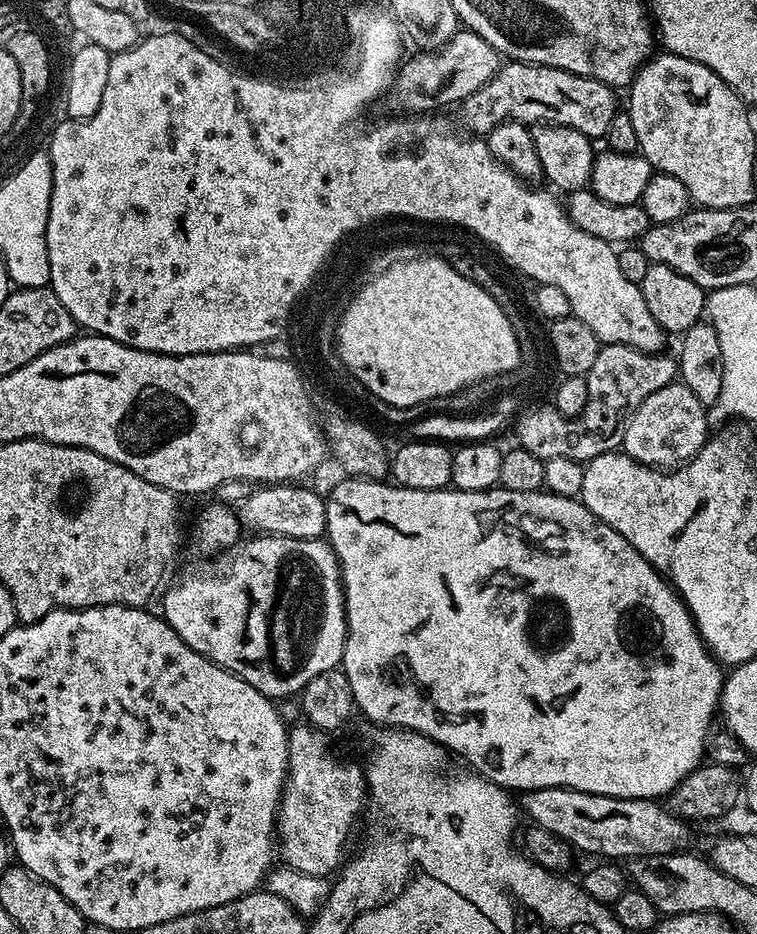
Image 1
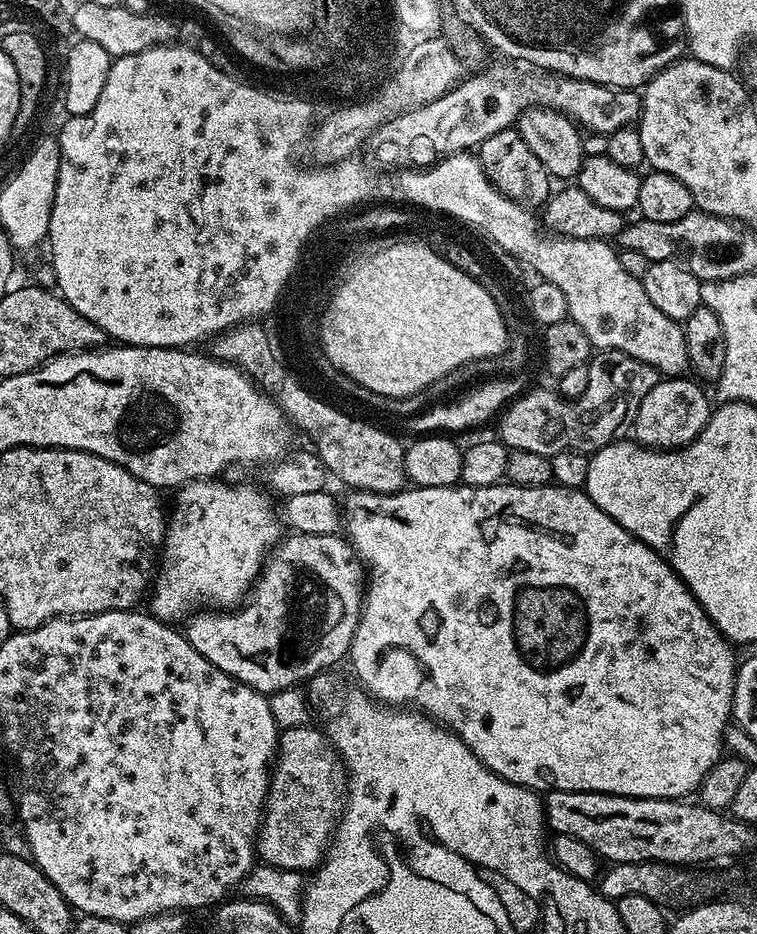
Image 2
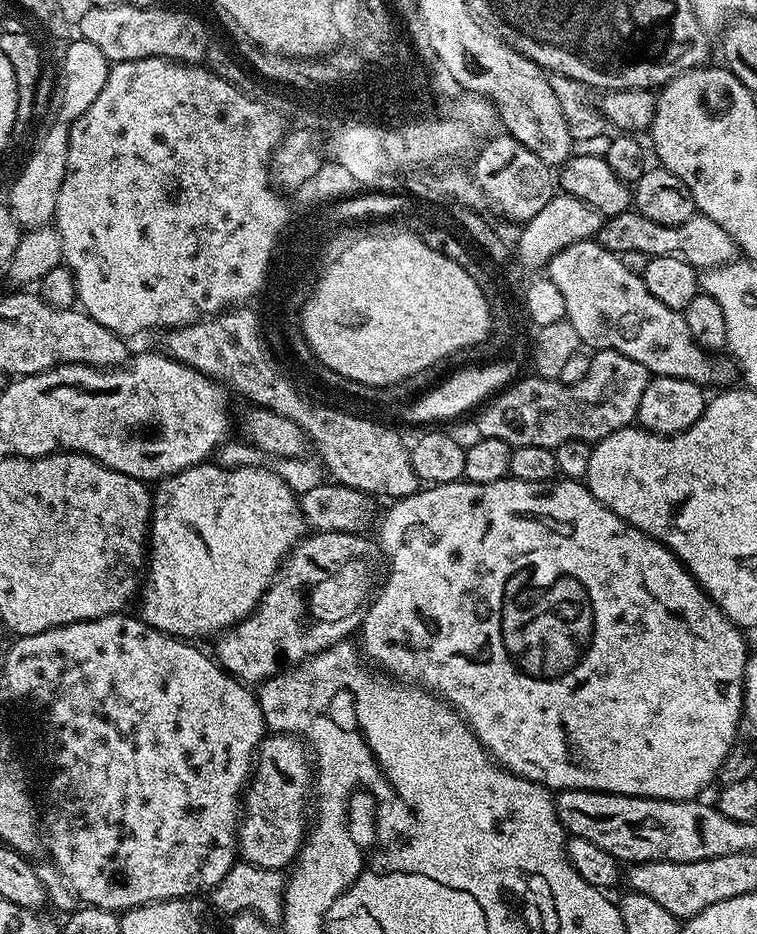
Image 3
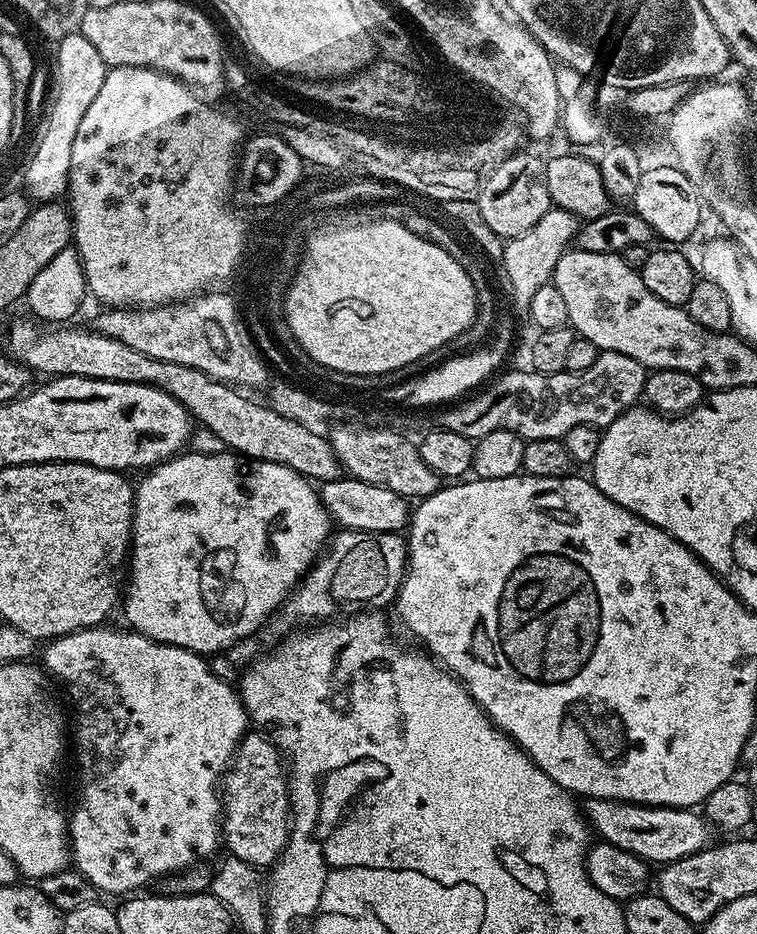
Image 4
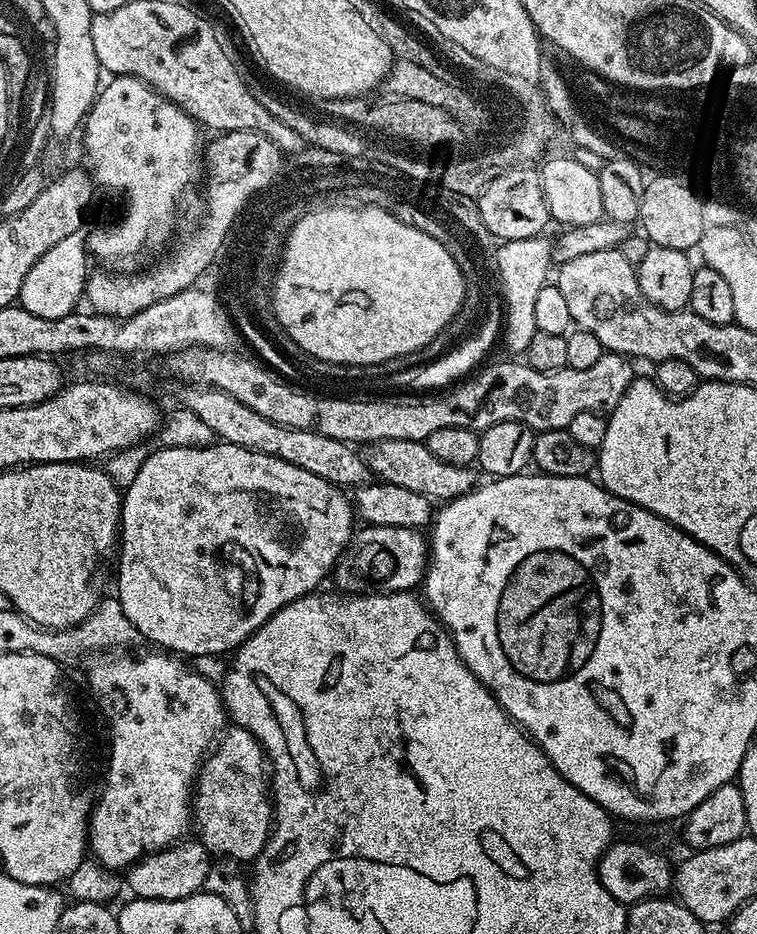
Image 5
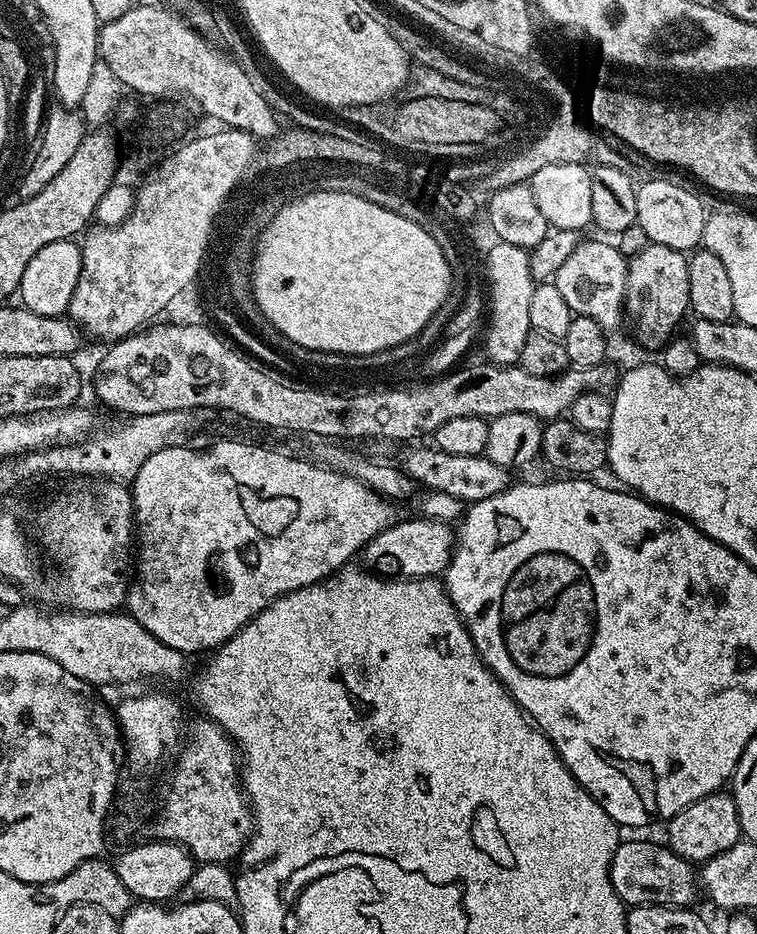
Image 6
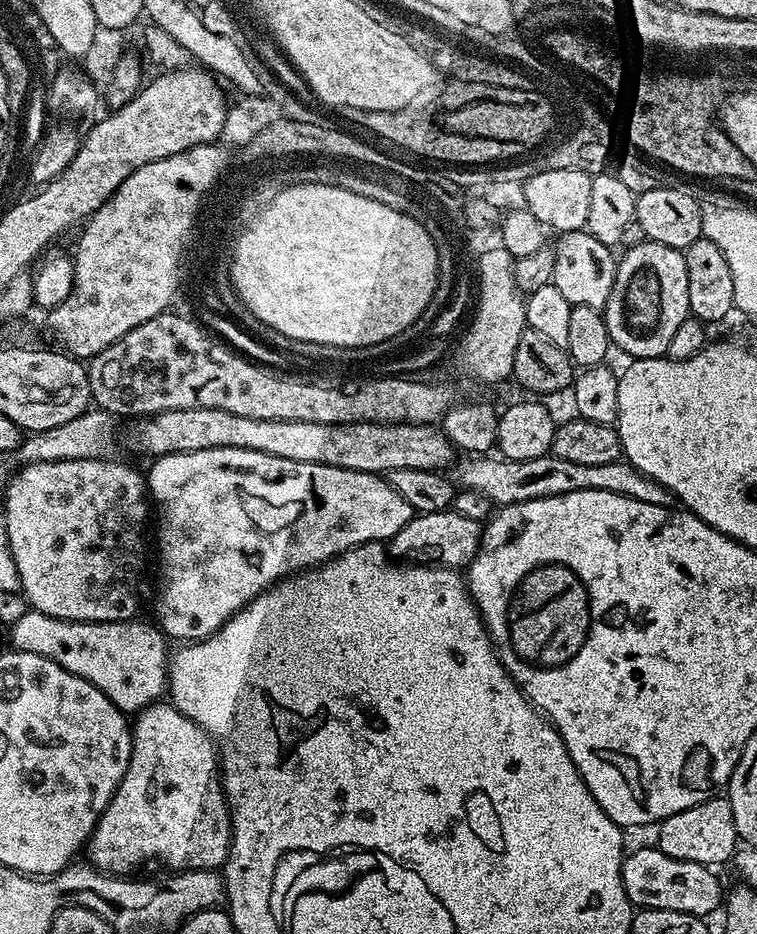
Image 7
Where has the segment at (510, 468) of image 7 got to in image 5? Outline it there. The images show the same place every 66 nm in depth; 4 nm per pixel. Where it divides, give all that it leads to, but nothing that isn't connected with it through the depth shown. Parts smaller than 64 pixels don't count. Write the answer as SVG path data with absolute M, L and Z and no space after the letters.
M379 440L366 448L366 463L373 477L385 484L403 486L406 490L414 490L414 494L422 494L436 502L447 502L477 487L478 472L475 467L450 466L450 462L442 462L442 458L434 458L430 454L427 443L423 440Z

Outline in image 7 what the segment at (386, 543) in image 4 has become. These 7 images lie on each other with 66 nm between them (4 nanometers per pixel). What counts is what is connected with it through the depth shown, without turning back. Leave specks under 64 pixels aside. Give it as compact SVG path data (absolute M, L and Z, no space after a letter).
M451 510L422 512L413 515L412 520L406 522L406 526L398 530L398 534L394 534L390 542L390 552L393 557L403 558L408 562L460 570L476 557L476 551L480 549L481 531L481 521L462 518L462 514Z

